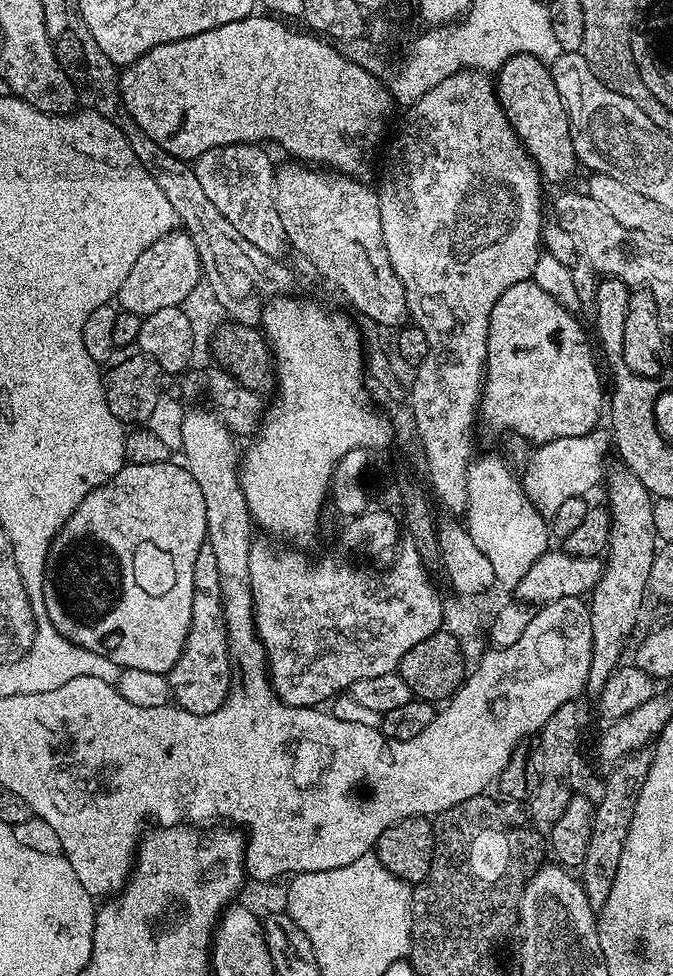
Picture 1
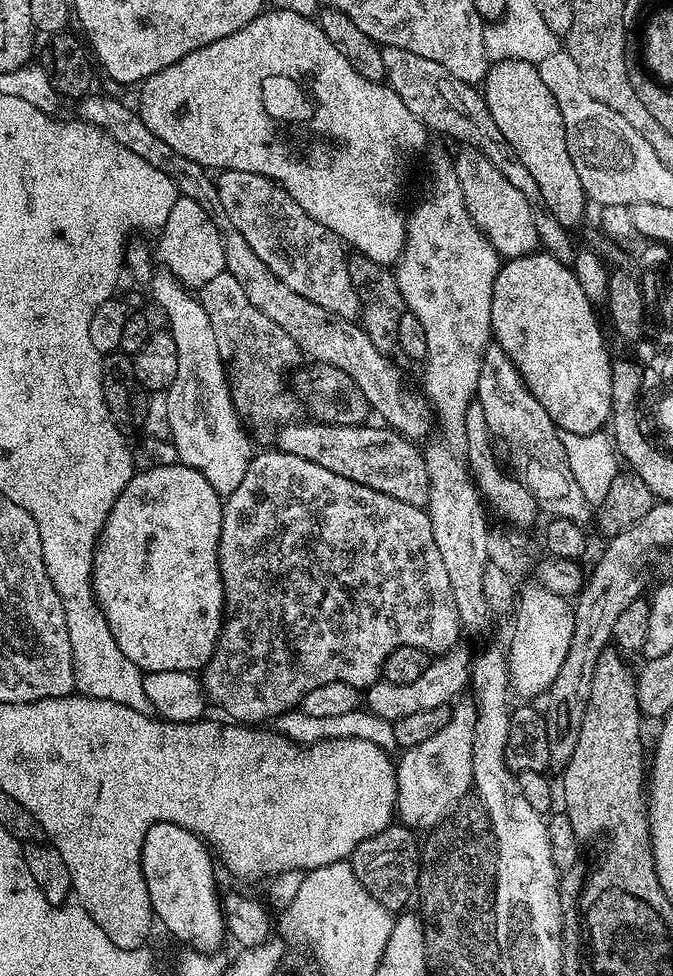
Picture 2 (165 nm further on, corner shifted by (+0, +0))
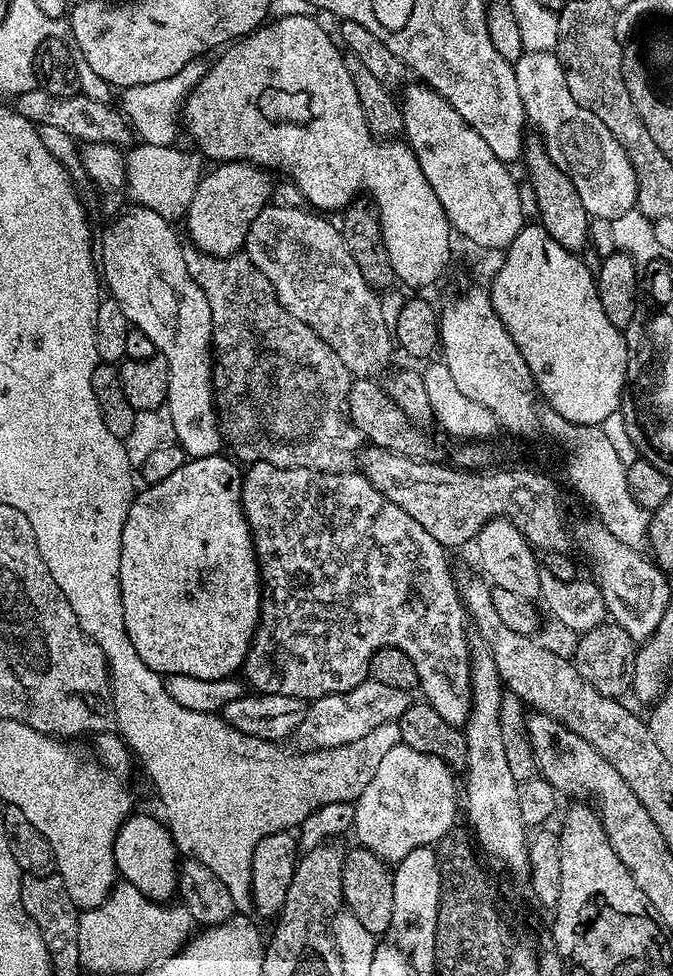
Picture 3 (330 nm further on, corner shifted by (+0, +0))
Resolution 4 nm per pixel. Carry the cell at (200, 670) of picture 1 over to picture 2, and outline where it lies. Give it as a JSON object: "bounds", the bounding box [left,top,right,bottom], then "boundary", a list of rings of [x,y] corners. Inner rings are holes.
{"bounds":[202,450,462,726],"boundary":[[[279,450],[271,451],[257,451],[253,455],[250,466],[246,470],[241,484],[238,485],[238,490],[231,492],[223,501],[224,513],[222,514],[222,534],[218,542],[218,566],[222,574],[222,586],[224,587],[224,623],[220,626],[220,637],[216,639],[214,654],[210,658],[210,662],[202,670],[202,683],[207,703],[211,707],[213,704],[214,707],[221,708],[228,715],[225,717],[229,721],[243,722],[248,726],[259,725],[261,723],[259,720],[273,719],[272,721],[275,721],[283,716],[285,712],[293,711],[303,701],[304,696],[310,694],[310,690],[314,690],[318,686],[326,686],[326,682],[346,682],[350,686],[361,690],[367,689],[369,684],[377,683],[382,676],[382,651],[380,652],[380,644],[384,647],[383,651],[385,653],[390,653],[395,648],[401,648],[402,646],[414,646],[418,650],[429,654],[443,654],[461,643],[460,632],[462,633],[458,606],[454,602],[454,590],[450,590],[450,574],[446,574],[446,566],[442,563],[442,554],[438,550],[438,545],[434,542],[434,530],[430,526],[430,518],[424,508],[410,506],[410,502],[402,502],[398,498],[390,498],[390,494],[382,494],[378,490],[370,490],[370,486],[362,486],[350,478],[342,478],[342,474],[333,474],[331,470],[325,470],[323,466],[317,466],[314,462],[306,462],[306,458],[294,458],[294,454],[286,454]]]}

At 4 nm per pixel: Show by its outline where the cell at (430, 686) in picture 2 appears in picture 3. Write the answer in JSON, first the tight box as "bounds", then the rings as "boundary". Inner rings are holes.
{"bounds":[294,678,414,746],"boundary":[[[365,678],[358,686],[345,692],[319,696],[308,704],[308,712],[302,718],[294,740],[300,746],[335,746],[349,744],[358,738],[366,738],[370,730],[383,724],[399,721],[402,713],[414,703],[413,697],[398,686],[385,686],[382,682]]]}

